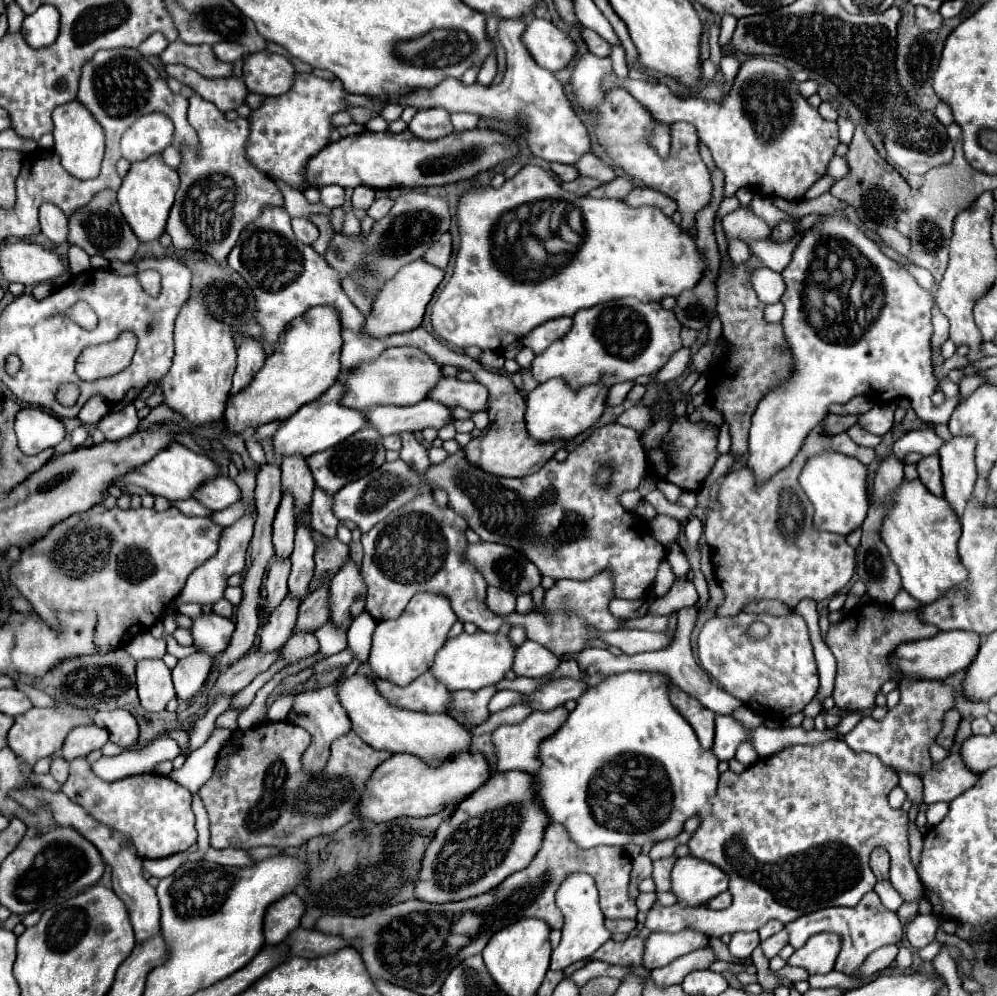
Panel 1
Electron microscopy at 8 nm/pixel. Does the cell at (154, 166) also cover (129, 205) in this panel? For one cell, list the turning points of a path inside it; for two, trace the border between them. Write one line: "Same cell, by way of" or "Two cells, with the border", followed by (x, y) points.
Same cell, by way of (148, 186), (129, 203)

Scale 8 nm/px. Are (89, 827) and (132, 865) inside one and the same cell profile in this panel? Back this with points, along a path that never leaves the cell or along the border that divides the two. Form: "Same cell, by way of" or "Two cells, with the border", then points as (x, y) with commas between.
Same cell, by way of (109, 854)

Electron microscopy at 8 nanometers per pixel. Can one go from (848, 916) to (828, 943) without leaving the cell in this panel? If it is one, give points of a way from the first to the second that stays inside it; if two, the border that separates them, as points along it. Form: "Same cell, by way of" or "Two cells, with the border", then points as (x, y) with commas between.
Two cells, with the border (795, 950), (803, 947), (810, 937), (818, 933), (835, 933), (841, 939), (841, 949), (835, 970)

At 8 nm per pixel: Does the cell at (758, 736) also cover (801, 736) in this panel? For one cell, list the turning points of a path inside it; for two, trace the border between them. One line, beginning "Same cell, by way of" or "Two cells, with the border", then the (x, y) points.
Same cell, by way of (780, 739)

